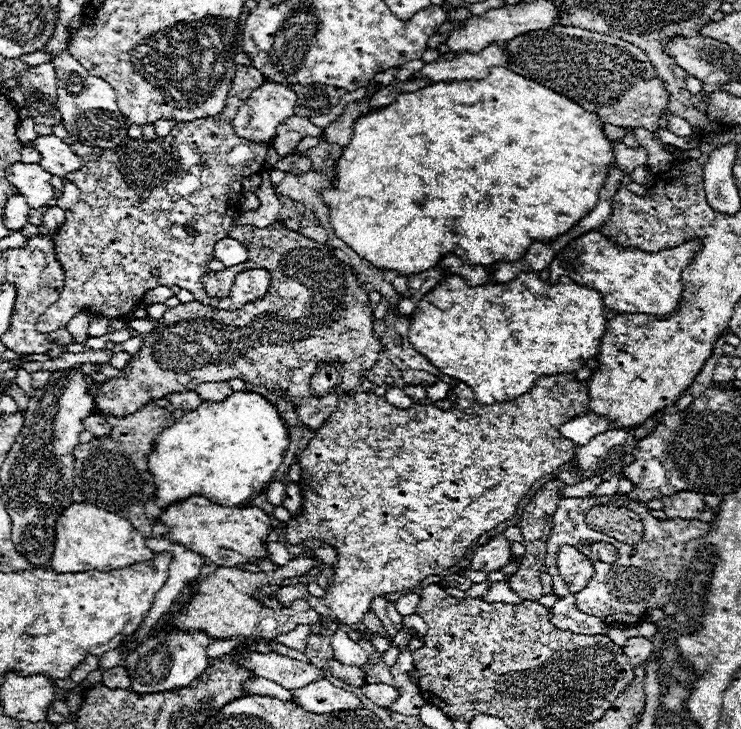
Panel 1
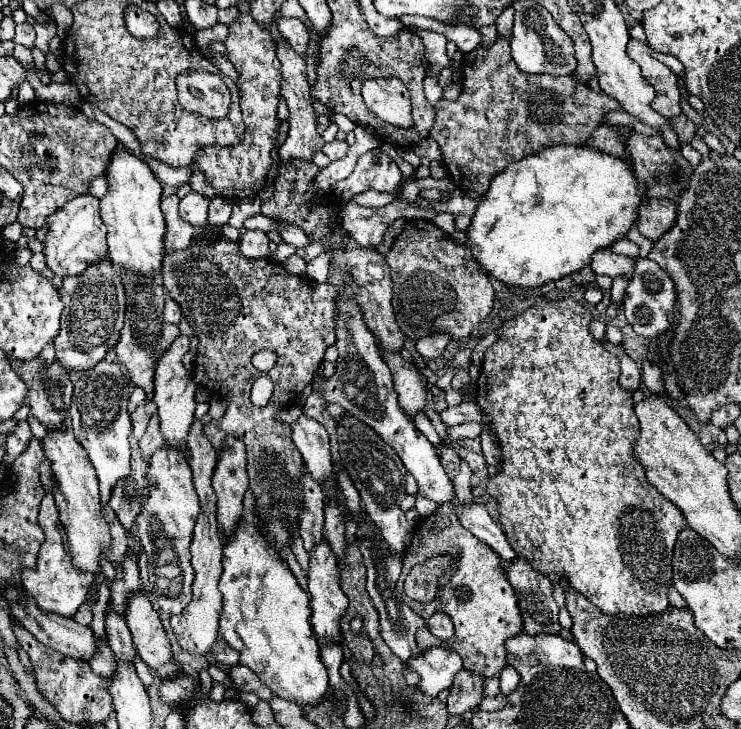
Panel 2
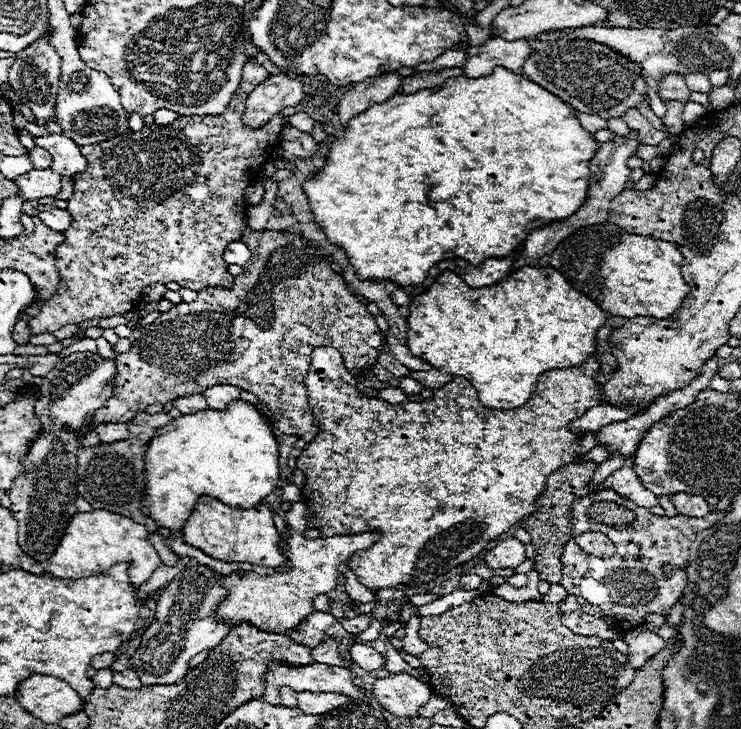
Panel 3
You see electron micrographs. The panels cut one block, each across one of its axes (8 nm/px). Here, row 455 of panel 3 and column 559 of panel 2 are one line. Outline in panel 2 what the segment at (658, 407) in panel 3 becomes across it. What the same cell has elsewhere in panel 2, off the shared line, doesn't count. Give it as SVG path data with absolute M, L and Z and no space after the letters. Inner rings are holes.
M516 558L512 564L504 564L506 576L518 596L518 606L524 620L524 632L534 634L558 634L558 606L552 596L552 582L548 576L530 568L524 558Z

